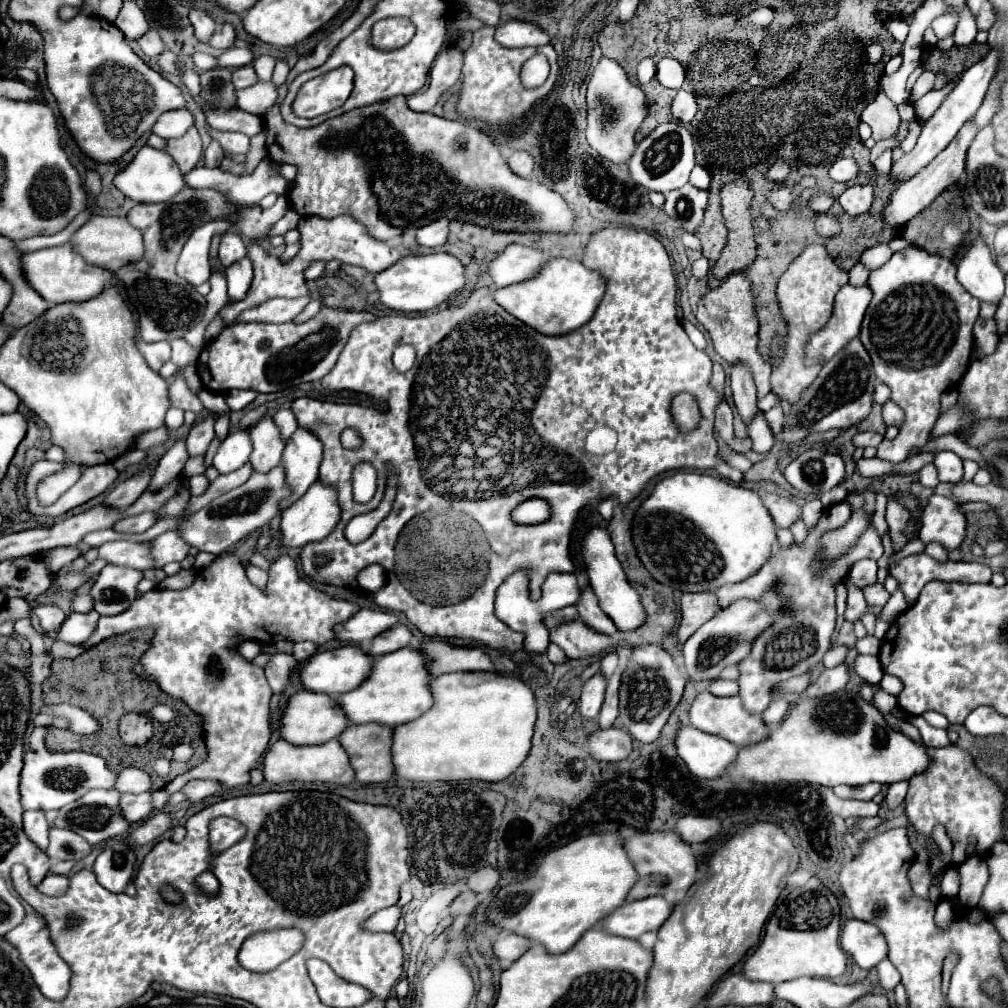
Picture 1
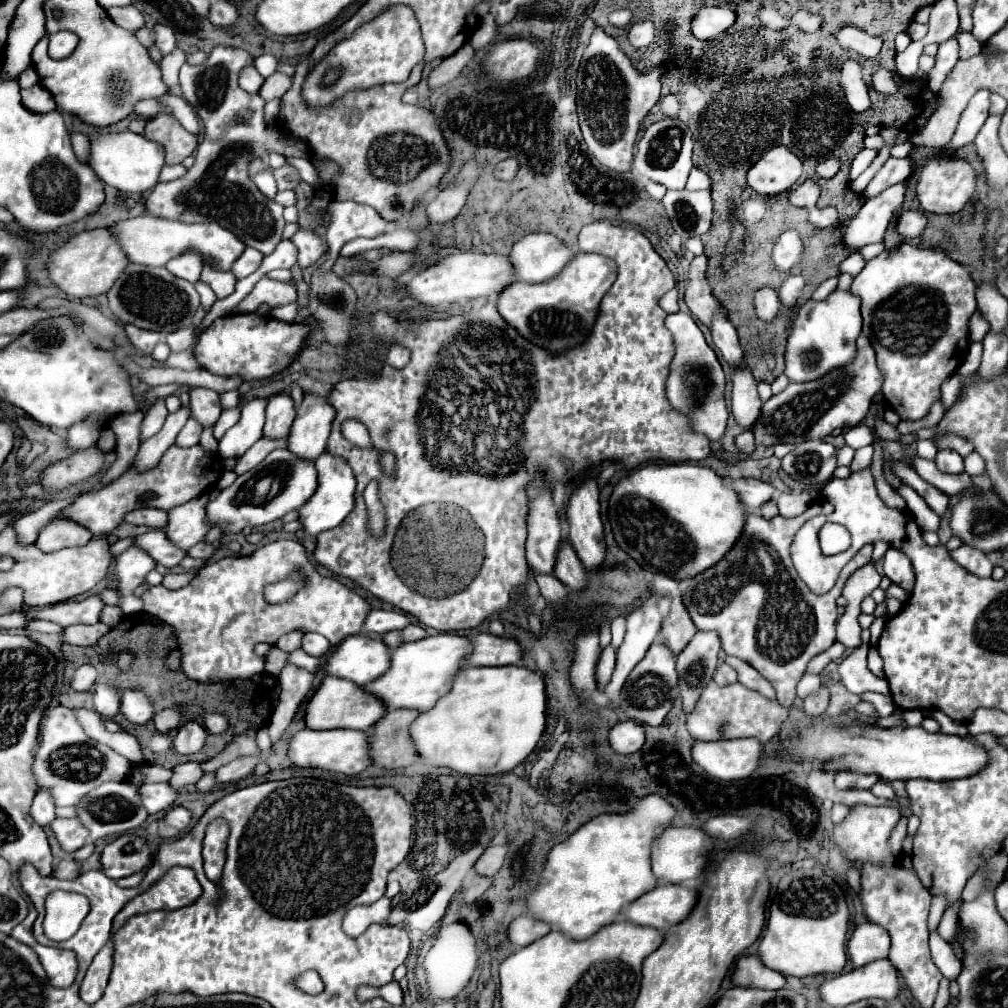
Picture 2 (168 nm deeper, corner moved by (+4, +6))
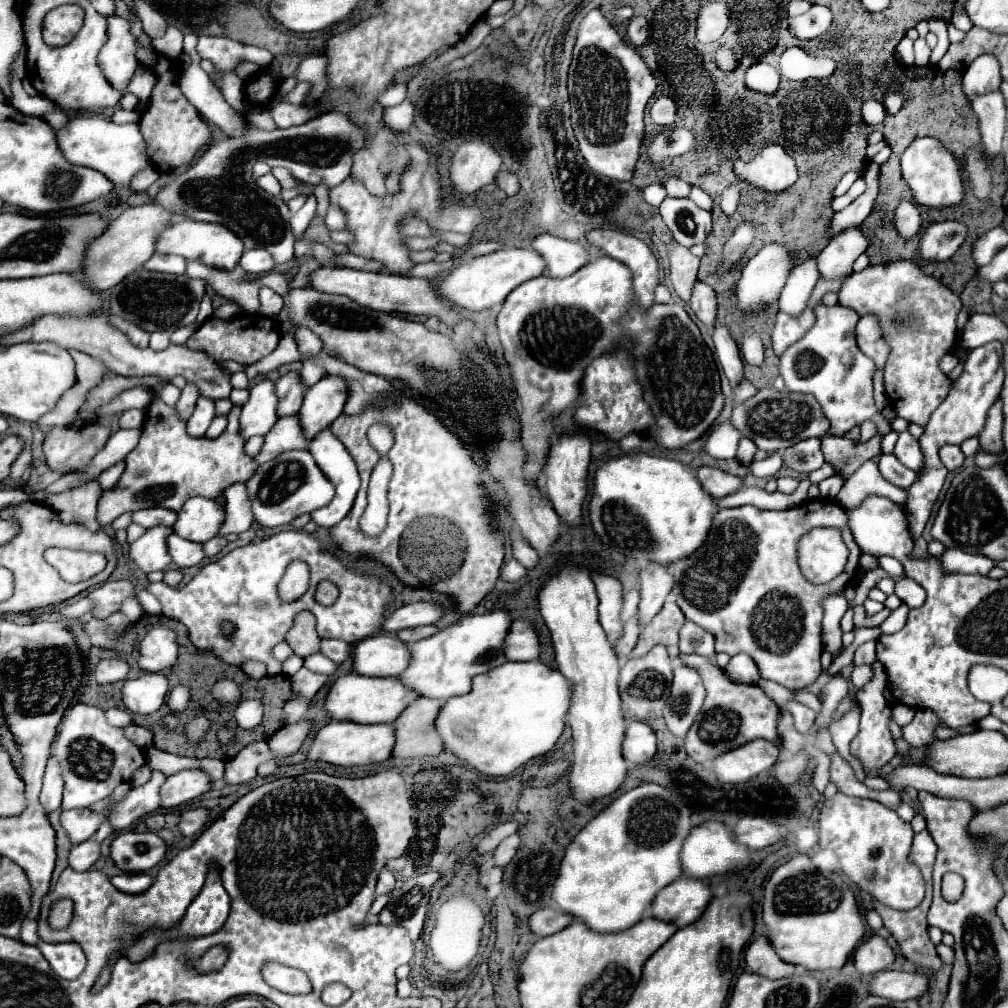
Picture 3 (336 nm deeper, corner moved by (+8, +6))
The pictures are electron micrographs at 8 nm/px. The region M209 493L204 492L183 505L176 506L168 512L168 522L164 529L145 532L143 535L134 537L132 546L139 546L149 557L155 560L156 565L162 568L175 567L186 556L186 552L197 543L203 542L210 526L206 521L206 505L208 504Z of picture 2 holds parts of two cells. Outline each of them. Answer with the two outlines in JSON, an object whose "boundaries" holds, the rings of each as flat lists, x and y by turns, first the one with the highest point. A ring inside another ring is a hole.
{"boundaries":[[[204,492,183,505,168,512,168,522,163,529,169,541,178,549,187,552,197,543,203,542,210,526,206,521,206,505,209,493]],[[153,529,134,537,132,546,139,546,139,549,145,551,149,557,155,560,155,564,162,568,175,567,186,556,185,551,178,549,169,541,163,529]]]}

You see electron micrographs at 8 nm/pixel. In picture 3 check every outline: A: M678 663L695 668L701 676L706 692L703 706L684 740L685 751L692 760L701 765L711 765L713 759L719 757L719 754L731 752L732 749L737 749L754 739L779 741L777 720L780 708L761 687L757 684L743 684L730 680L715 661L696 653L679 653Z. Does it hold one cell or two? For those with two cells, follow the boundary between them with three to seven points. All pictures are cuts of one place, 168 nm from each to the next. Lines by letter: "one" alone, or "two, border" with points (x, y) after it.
A: one

